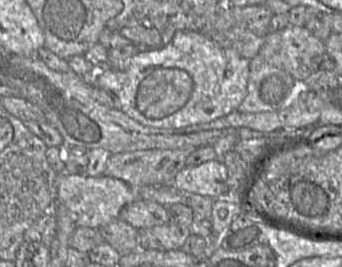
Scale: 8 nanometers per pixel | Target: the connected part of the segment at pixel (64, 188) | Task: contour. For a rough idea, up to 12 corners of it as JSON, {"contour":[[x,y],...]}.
{"contour":[[103,175],[57,176],[56,204],[78,227],[98,229],[139,199]]}

